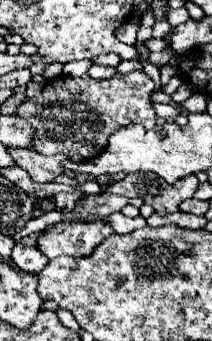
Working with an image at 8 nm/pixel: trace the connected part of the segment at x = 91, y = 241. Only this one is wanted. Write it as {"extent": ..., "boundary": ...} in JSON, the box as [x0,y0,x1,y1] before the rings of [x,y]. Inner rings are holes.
{"extent":[37,218,111,258],"boundary":[[[105,218],[95,222],[79,222],[79,220],[61,220],[53,226],[47,226],[43,234],[37,238],[37,248],[49,258],[57,256],[89,256],[95,246],[105,240],[105,232],[111,230]]]}

